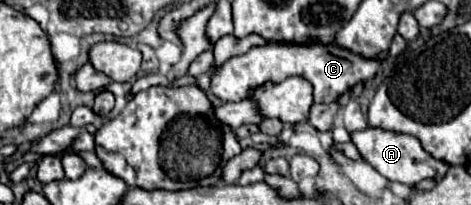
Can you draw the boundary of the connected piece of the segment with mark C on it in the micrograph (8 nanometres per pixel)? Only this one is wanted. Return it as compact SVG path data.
M267 44L261 48L251 48L247 54L225 62L211 78L211 92L223 102L239 102L251 94L251 88L263 82L281 82L289 76L301 76L311 82L315 102L331 104L357 82L371 80L381 64L383 60L365 58L335 44Z

